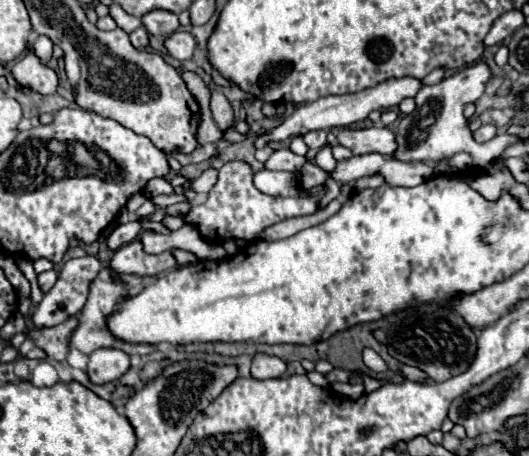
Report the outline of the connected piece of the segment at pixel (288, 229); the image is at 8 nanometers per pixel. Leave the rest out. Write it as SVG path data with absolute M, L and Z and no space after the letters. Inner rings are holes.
M332 200L324 210L318 210L316 214L312 216L300 216L300 218L290 218L290 220L282 220L280 224L274 224L266 230L262 230L256 240L268 240L268 242L274 242L274 240L282 240L282 238L290 238L294 234L298 234L300 230L306 230L310 226L316 226L324 220L328 220L330 216L334 216L338 210L340 210L342 202L340 200Z

